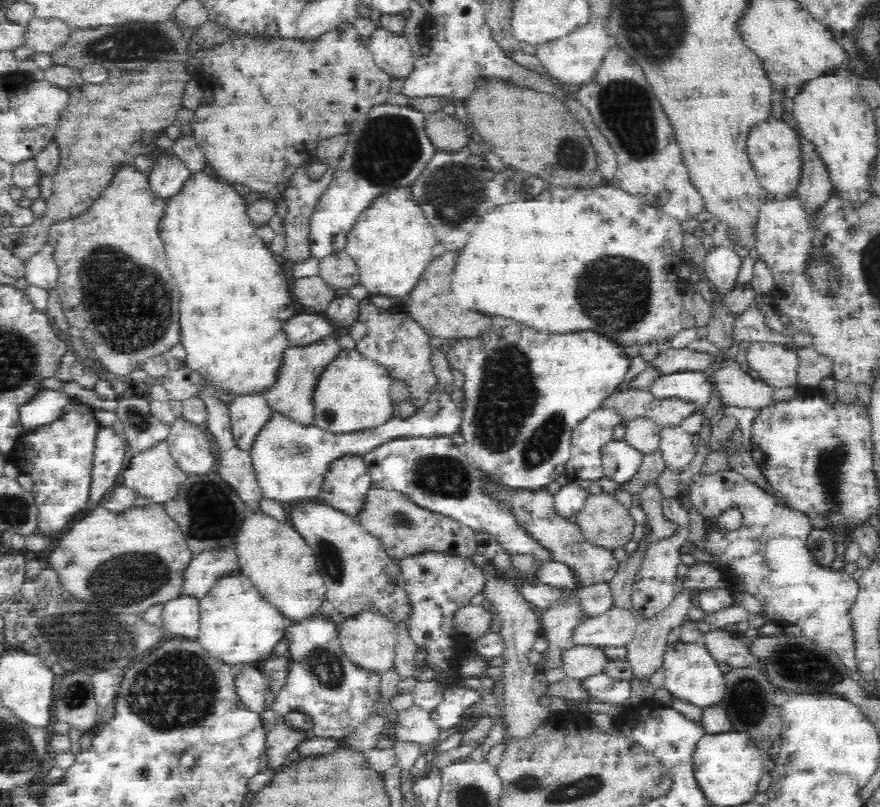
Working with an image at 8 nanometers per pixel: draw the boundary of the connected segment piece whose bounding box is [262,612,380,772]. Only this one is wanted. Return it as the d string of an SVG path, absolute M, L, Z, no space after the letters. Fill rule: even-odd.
M316 613L310 619L293 624L286 634L291 663L284 686L275 693L275 700L263 711L267 725L268 767L276 772L286 768L286 758L298 751L298 746L314 736L333 738L342 742L354 728L360 726L372 712L380 677L357 667L343 651L337 625L330 618ZM288 712L302 712L312 718L312 728L306 732L293 731L284 725Z

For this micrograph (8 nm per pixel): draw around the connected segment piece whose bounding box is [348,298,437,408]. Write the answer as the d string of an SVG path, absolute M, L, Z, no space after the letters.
M369 298L359 301L360 318L351 326L349 335L355 340L355 348L366 358L374 360L388 369L393 379L405 380L410 387L409 399L416 403L418 408L426 404L432 386L437 379L430 365L431 347L430 335L408 313L386 312L378 309Z

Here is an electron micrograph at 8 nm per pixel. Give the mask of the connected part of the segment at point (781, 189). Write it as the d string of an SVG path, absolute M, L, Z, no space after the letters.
M784 118L760 122L750 131L747 149L761 188L780 200L794 198L803 175L802 136L798 128L790 125Z

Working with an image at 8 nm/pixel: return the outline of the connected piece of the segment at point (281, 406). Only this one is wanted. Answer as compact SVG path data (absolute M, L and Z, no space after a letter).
M335 337L326 339L323 343L303 345L301 348L290 348L284 355L283 367L280 369L279 379L276 384L263 397L275 414L289 421L301 425L314 425L316 401L315 392L320 380L320 375L340 354L341 346Z

